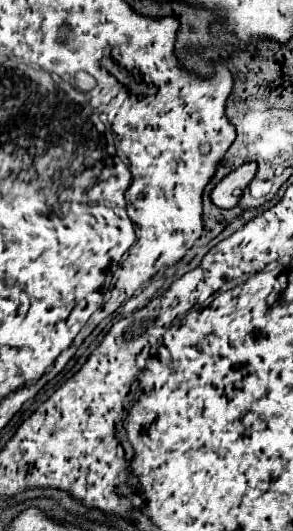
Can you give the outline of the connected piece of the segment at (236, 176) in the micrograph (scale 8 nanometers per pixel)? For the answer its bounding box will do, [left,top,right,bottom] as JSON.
[211,162,257,208]

